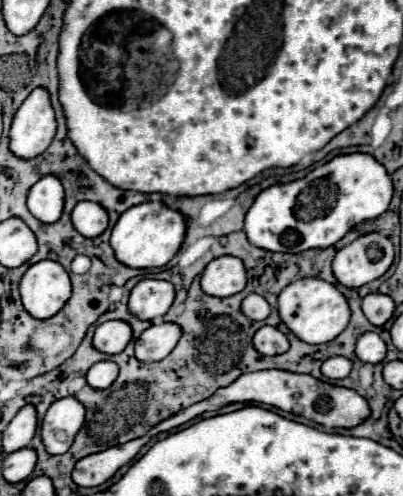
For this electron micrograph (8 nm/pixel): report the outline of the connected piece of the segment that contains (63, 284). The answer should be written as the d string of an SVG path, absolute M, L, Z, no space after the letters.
M56 261L34 263L20 279L22 305L34 319L54 317L70 295L72 285L68 271Z

